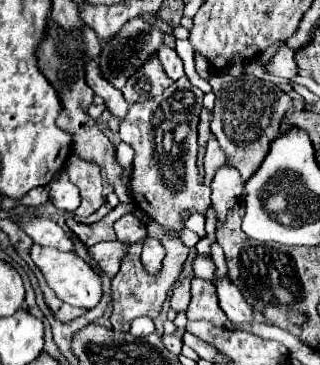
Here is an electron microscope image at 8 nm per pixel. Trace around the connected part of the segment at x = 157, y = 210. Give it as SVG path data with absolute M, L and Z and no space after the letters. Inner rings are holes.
M185 77L185 79L175 81L169 89L165 89L163 95L153 97L147 103L131 105L127 113L127 121L123 121L121 125L121 141L129 143L135 151L133 177L131 177L133 205L145 211L171 237L179 237L181 231L185 229L185 221L181 219L183 211L189 211L189 213L199 211L207 215L207 209L209 209L211 191L207 185L203 185L199 169L197 169L197 125L199 125L201 109L203 109L203 91L193 87Z

